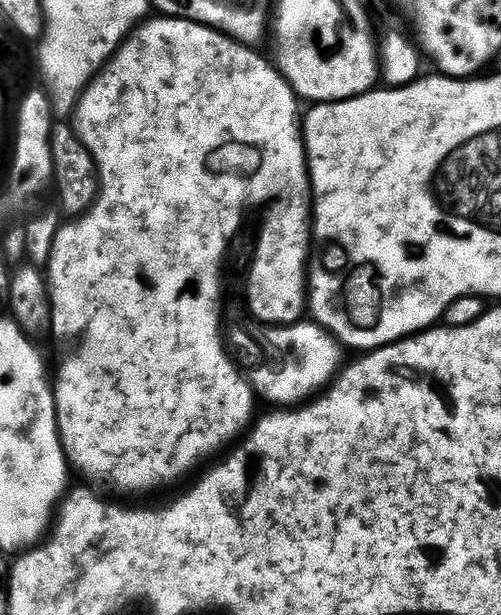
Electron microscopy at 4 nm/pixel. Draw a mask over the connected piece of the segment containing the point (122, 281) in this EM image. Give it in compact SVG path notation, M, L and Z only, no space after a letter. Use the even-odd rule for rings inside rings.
M171 16L172 18L156 18L151 20L145 20L132 31L131 34L125 38L124 43L120 45L120 49L112 55L116 62L111 58L108 60L112 63L116 69L119 69L123 74L128 74L128 78L122 79L123 82L128 82L128 110L132 110L132 134L128 134L128 182L124 182L124 174L120 174L120 170L104 170L104 176L100 179L100 193L96 195L95 202L92 203L91 210L85 212L85 214L79 215L75 220L68 220L68 223L61 225L56 231L54 236L54 244L52 245L52 251L50 252L50 260L46 267L46 281L48 284L48 293L52 296L52 328L50 331L51 337L56 337L56 342L60 345L60 354L64 359L60 362L60 371L54 374L54 393L56 396L56 423L60 425L60 443L64 446L64 454L68 457L71 469L73 471L81 470L86 477L92 482L101 482L104 486L113 486L116 490L125 490L128 494L148 494L151 490L164 490L167 486L172 486L175 482L180 482L192 469L195 468L199 462L204 462L207 458L212 457L221 446L226 445L234 438L239 439L241 435L249 429L250 423L253 421L252 409L255 408L257 399L254 397L254 391L245 375L239 374L236 371L234 363L228 359L228 354L224 351L224 342L222 338L222 286L220 285L220 269L224 266L224 257L228 254L228 246L232 246L236 242L236 238L245 246L246 249L256 251L252 254L252 267L248 270L248 306L252 309L252 314L256 318L261 318L261 323L275 324L278 326L291 326L294 322L299 322L305 317L306 314L306 271L310 266L310 243L314 238L314 203L312 200L312 179L308 176L308 151L304 148L304 136L302 133L302 114L301 111L296 111L296 102L298 103L298 96L292 91L292 86L280 73L279 69L271 61L267 62L262 55L256 54L257 52L253 47L244 46L241 42L236 42L234 39L229 38L227 34L221 32L221 30L213 30L211 26L204 25L201 22L195 22L188 16ZM148 74L164 74L164 78L160 78L160 82L164 82L164 86L160 86L160 90L164 90L164 94L152 94L152 86L148 86L148 82L152 82L152 78L148 78ZM162 274L182 274L182 290L196 290L196 292L212 292L212 330L208 330L210 338L208 340L200 340L200 346L196 348L194 344L194 332L192 332L192 324L188 322L180 322L178 324L178 340L176 340L176 346L170 346L170 348L158 348L154 352L162 352L158 356L178 356L178 358L164 358L164 364L132 364L132 382L116 382L120 386L116 388L102 388L102 386L96 386L96 378L100 374L100 364L104 364L102 358L102 342L108 342L108 336L106 340L102 338L102 328L116 328L116 330L124 330L128 326L136 326L136 328L144 328L142 338L146 340L148 338L156 338L158 332L146 332L146 328L152 328L150 324L150 300L156 300L156 298L150 298L148 292L146 292L146 284L142 284L146 280L146 276L162 276Z

